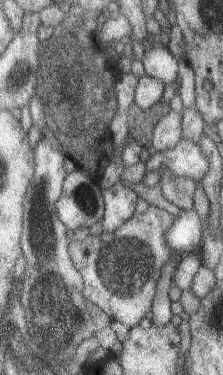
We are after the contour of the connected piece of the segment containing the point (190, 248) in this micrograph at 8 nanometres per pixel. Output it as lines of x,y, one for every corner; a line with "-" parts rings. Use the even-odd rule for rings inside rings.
183,210
166,237
180,256
201,250
205,238
205,224
201,214
197,211

